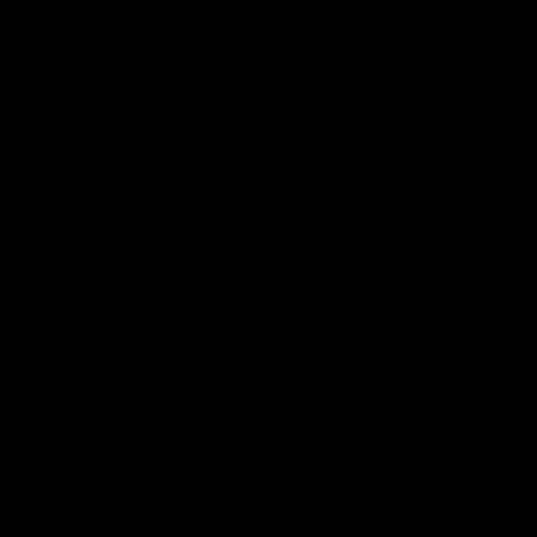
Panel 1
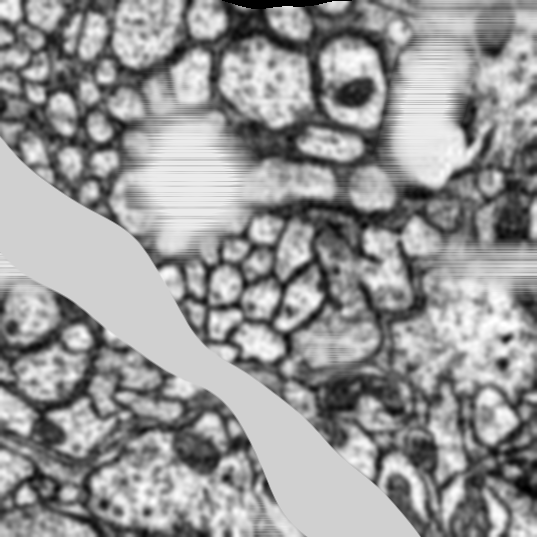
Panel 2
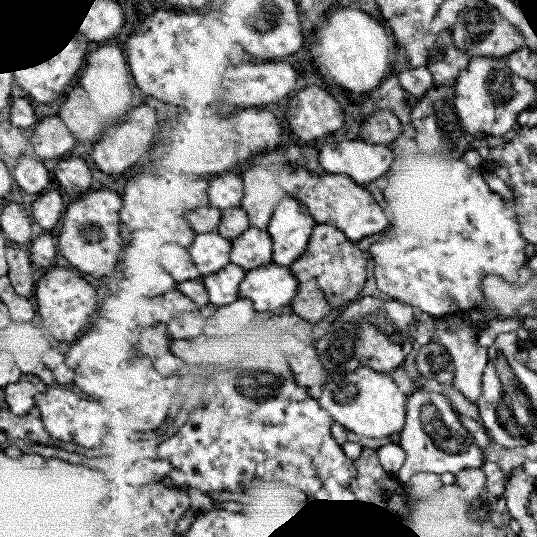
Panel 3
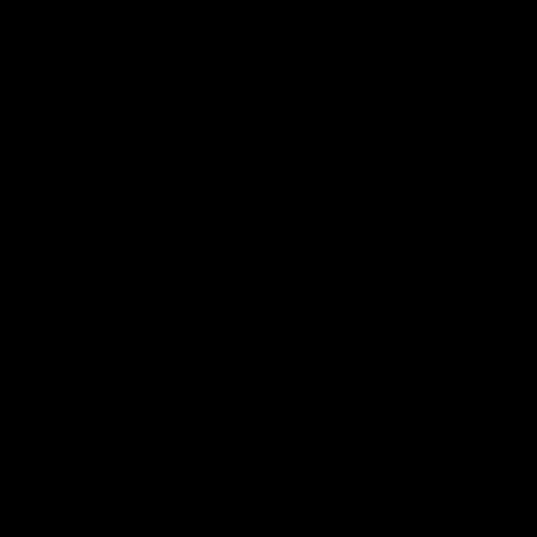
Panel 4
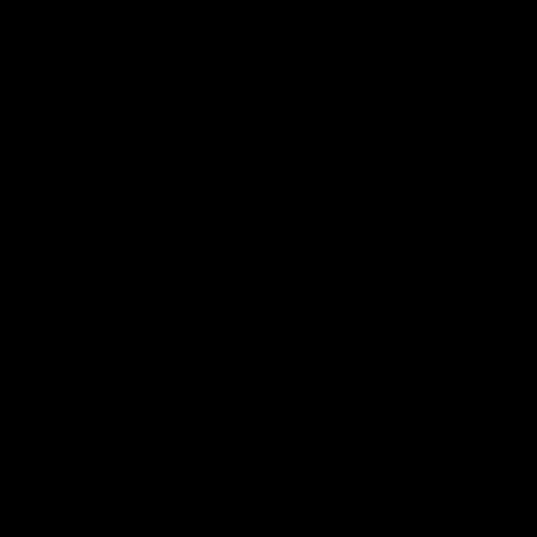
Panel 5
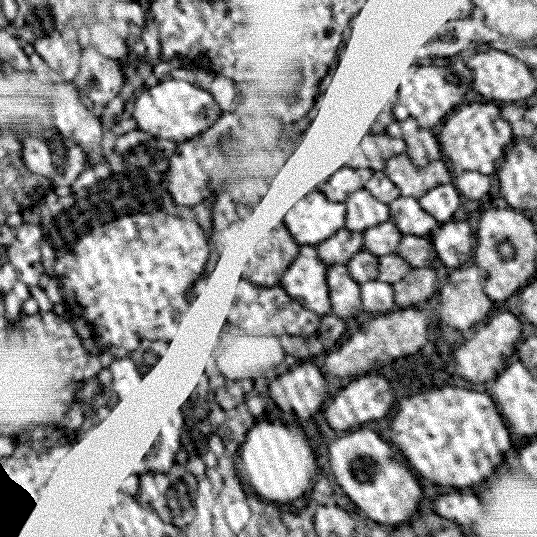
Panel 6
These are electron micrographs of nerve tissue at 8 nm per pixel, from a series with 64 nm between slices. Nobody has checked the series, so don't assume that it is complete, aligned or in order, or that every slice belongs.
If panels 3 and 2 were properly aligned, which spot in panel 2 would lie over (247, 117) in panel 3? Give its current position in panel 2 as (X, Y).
(313, 169)

